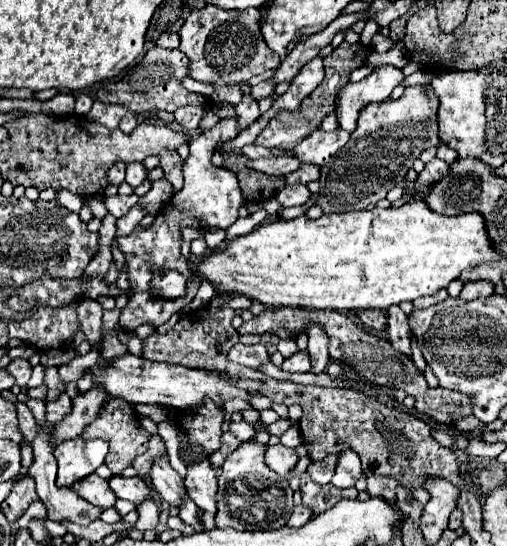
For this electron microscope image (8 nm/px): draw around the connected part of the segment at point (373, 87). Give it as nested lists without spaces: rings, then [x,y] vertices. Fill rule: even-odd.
[[[393,65],[377,67],[369,77],[365,77],[359,83],[347,83],[337,97],[337,121],[339,127],[353,133],[357,127],[357,119],[361,109],[365,109],[369,103],[381,103],[387,101],[391,91],[401,85],[403,73],[395,69]]]

